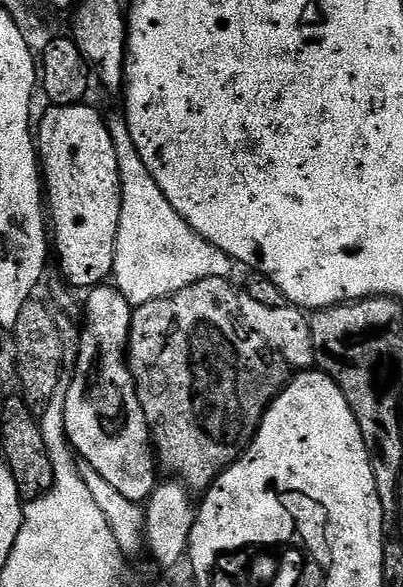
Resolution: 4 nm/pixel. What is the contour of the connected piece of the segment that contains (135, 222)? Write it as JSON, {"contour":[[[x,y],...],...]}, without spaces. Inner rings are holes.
{"contour":[[[108,114],[106,121],[113,145],[117,149],[119,188],[123,191],[121,217],[117,225],[115,260],[111,270],[113,286],[125,296],[132,308],[137,308],[154,299],[169,297],[197,281],[230,280],[233,261],[225,253],[221,253],[221,249],[217,249],[212,243],[205,241],[205,237],[197,234],[181,217],[181,213],[177,213],[177,209],[173,209],[173,205],[169,205],[169,201],[165,201],[165,193],[161,193],[161,185],[157,185],[157,181],[153,181],[153,173],[149,173],[149,169],[145,169],[145,161],[141,161],[141,153],[137,153],[137,145],[131,143],[132,134],[129,133],[126,118],[122,114]]]}

